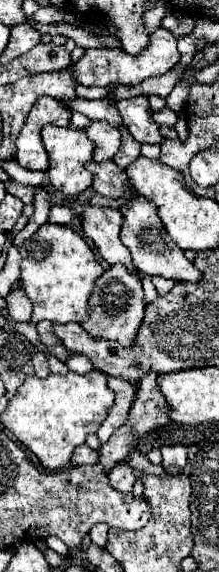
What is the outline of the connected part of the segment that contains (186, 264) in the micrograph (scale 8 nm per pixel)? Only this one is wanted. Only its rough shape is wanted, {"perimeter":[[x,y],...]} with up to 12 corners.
{"perimeter":[[154,203],[122,205],[120,239],[142,275],[198,283]]}

